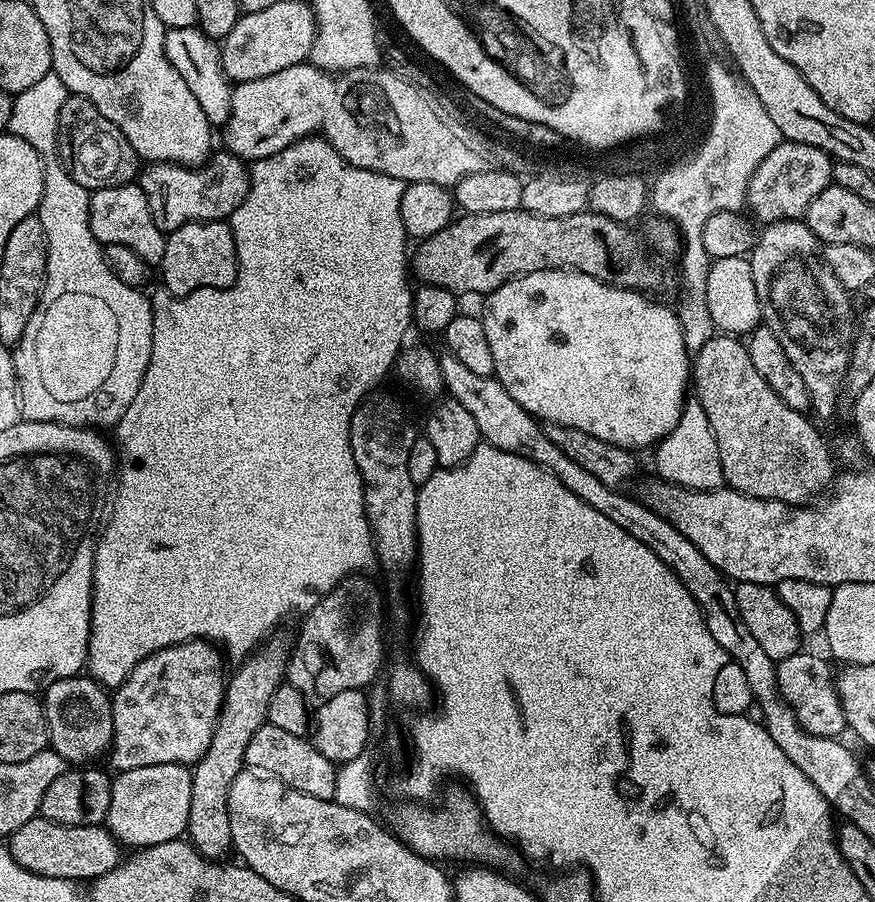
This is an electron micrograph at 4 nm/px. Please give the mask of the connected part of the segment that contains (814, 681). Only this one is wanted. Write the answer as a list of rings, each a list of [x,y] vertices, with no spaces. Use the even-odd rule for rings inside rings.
[[[807,650],[790,654],[790,658],[777,663],[776,681],[780,687],[781,698],[794,710],[798,722],[804,729],[810,734],[840,738],[843,737],[843,732],[846,732],[848,723],[836,689],[836,676],[834,668],[833,672],[831,668],[833,665],[827,659],[825,660]]]

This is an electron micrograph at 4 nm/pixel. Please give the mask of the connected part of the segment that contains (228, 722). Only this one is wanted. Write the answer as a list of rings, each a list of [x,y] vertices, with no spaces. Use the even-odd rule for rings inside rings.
[[[276,638],[269,639],[267,643],[249,654],[239,665],[236,673],[231,673],[224,690],[224,701],[220,707],[220,713],[216,719],[216,725],[210,738],[210,746],[206,746],[206,754],[192,768],[192,785],[190,786],[190,818],[188,819],[187,839],[200,851],[207,860],[223,861],[227,852],[233,851],[232,835],[230,834],[230,814],[228,813],[228,799],[230,798],[230,786],[234,778],[243,772],[246,765],[246,746],[250,746],[250,738],[254,738],[254,733],[260,729],[268,719],[268,707],[270,698],[280,685],[285,683],[288,671],[288,658],[290,652],[287,647],[276,641]]]

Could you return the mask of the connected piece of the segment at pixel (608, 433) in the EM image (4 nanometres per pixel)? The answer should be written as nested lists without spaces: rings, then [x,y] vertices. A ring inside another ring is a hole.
[[[563,268],[531,272],[525,276],[514,277],[490,293],[487,297],[488,309],[482,312],[482,319],[486,339],[490,342],[490,354],[494,354],[495,379],[500,380],[502,386],[506,386],[506,394],[510,394],[510,398],[514,398],[518,406],[522,406],[540,422],[586,430],[586,434],[594,434],[594,438],[602,438],[602,442],[619,448],[651,449],[666,439],[678,426],[684,413],[686,397],[690,392],[690,353],[684,341],[684,328],[680,324],[679,315],[673,309],[671,312],[666,305],[655,304],[645,293],[633,292],[631,288],[615,288],[613,284],[604,283],[599,275],[588,275],[587,271],[570,272]]]

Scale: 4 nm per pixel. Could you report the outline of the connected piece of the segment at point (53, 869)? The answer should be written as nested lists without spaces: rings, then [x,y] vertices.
[[[39,814],[26,822],[26,826],[18,826],[18,830],[14,830],[14,834],[7,837],[6,847],[14,862],[18,862],[18,866],[34,874],[77,882],[96,880],[102,874],[114,870],[114,866],[118,866],[122,859],[122,845],[113,838],[107,827],[99,824],[66,826],[50,822]]]

